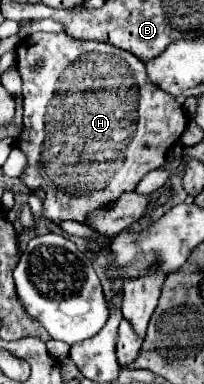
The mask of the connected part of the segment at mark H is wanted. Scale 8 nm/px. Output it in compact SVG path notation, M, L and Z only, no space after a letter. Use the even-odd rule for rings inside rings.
M36 32L32 36L28 36L26 40L22 40L22 44L16 50L18 54L18 72L22 76L22 84L24 84L24 124L22 124L22 134L18 136L18 146L20 150L28 156L28 170L24 172L22 180L24 184L34 190L38 186L42 186L46 190L46 200L44 200L44 218L52 220L52 222L60 222L60 220L76 220L76 222L84 222L86 214L92 212L98 206L110 204L114 202L122 192L132 192L134 186L142 180L144 174L148 174L150 170L160 168L166 162L166 152L168 148L178 142L180 134L186 130L188 118L184 108L166 92L162 92L160 88L156 88L156 84L152 84L146 76L146 68L144 62L138 60L136 56L114 48L114 46L106 46L106 44L98 44L98 42L82 42L76 40L72 36L68 36L66 32L58 32L58 34L48 34L48 32Z

